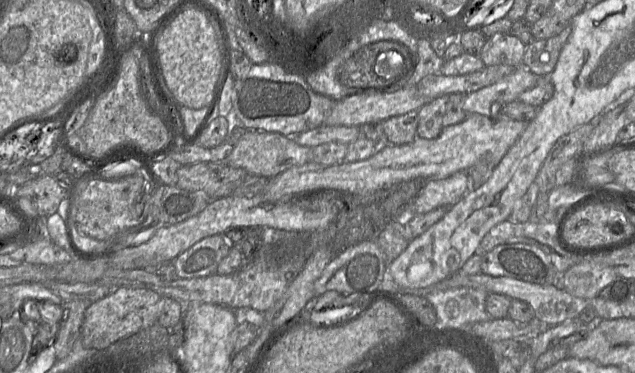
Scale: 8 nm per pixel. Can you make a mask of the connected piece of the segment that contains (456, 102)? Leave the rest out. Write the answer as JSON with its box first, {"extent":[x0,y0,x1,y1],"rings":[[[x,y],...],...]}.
{"extent":[417,94,467,139],"rings":[[[446,94],[424,104],[418,110],[417,136],[434,139],[443,128],[462,122],[467,117],[463,108],[466,95]]]}

